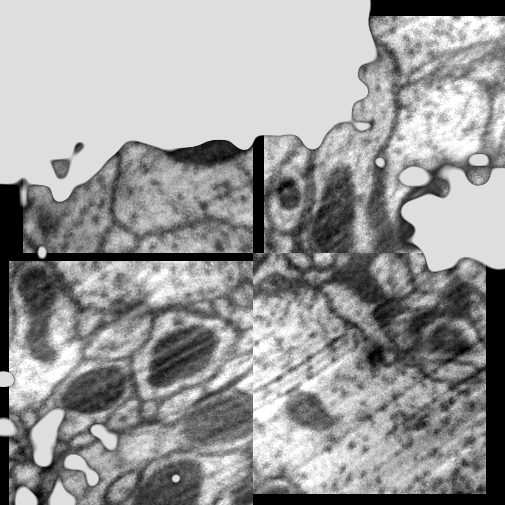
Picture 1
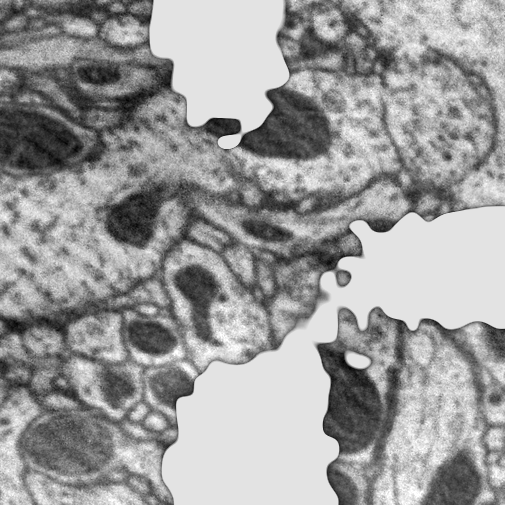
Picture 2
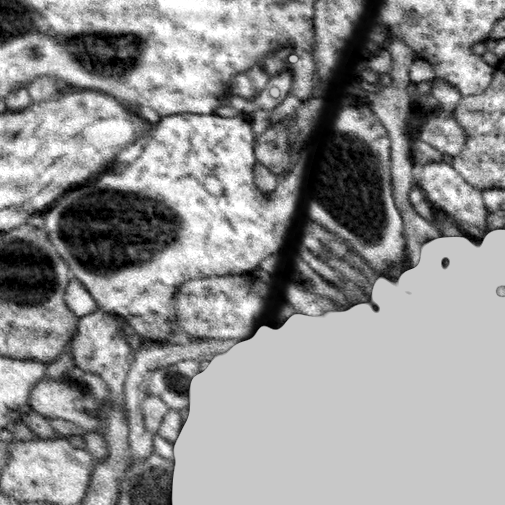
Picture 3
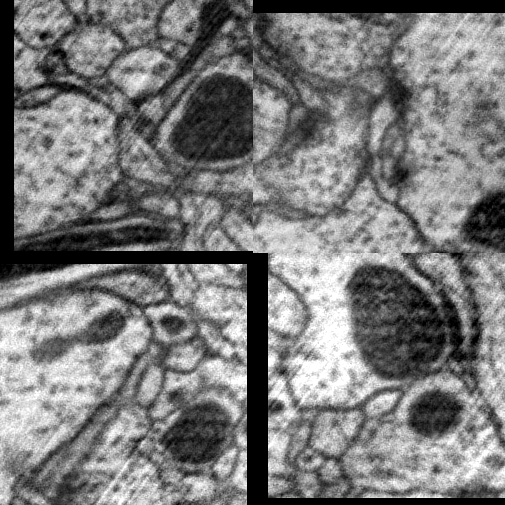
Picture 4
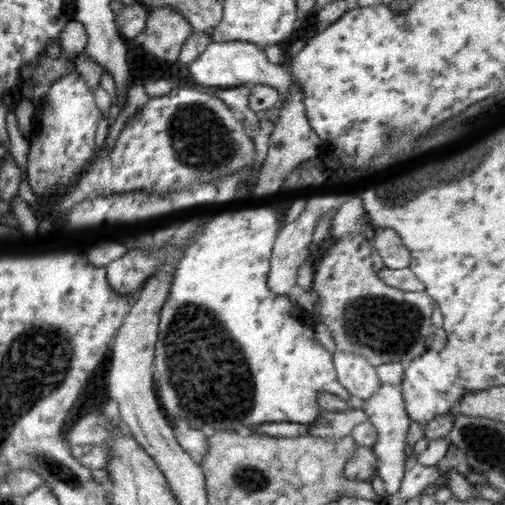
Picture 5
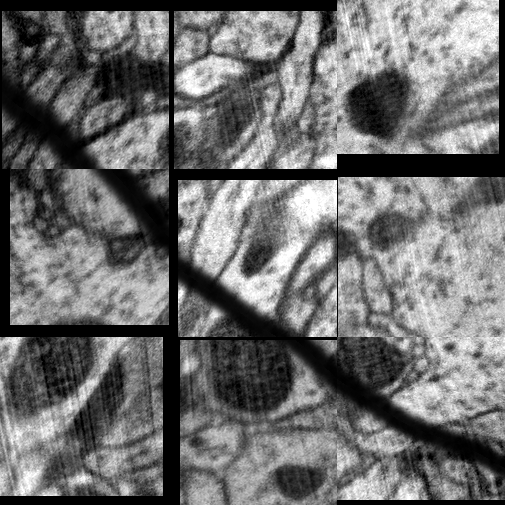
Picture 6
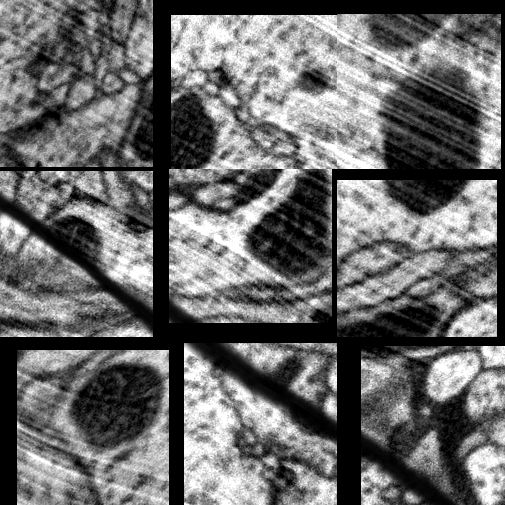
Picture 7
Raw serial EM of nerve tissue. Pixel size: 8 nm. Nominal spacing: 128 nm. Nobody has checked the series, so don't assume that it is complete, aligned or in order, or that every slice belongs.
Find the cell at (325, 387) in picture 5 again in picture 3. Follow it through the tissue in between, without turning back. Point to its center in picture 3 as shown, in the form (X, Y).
(130, 236)

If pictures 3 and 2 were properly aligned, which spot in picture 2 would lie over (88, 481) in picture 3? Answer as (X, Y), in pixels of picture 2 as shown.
(99, 497)

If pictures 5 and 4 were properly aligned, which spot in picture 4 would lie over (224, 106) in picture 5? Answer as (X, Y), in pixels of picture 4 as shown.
(180, 102)

